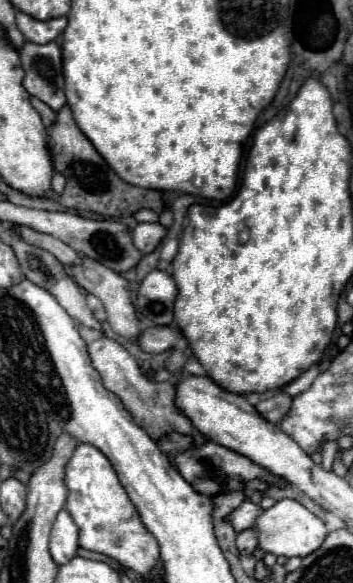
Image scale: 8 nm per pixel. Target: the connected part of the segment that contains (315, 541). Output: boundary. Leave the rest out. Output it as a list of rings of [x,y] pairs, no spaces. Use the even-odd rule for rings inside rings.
[[[280,500],[280,502],[276,502],[272,508],[264,510],[258,516],[254,526],[258,530],[258,542],[260,542],[258,546],[264,552],[272,552],[276,556],[286,556],[286,558],[290,558],[290,556],[304,558],[304,556],[312,554],[316,548],[320,548],[320,544],[328,536],[326,524],[296,500]]]

